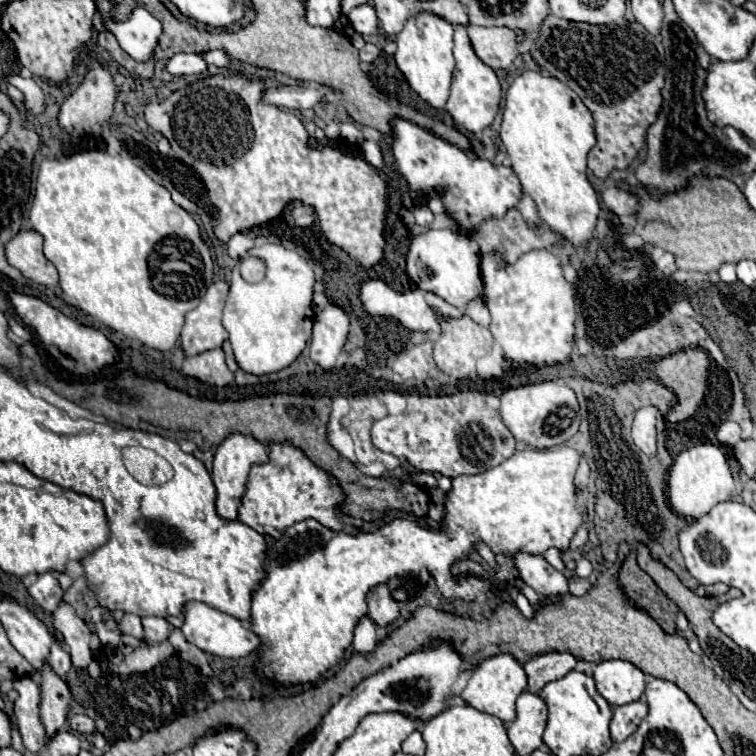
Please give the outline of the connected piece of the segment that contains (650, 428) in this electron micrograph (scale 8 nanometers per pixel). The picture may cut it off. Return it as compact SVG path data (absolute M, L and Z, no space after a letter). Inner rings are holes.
M656 407L638 409L632 425L634 443L648 455L656 453L656 413Z

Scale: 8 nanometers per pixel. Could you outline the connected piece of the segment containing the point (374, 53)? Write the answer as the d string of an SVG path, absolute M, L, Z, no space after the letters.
M367 43L359 50L360 59L363 63L372 63L381 54L381 50L374 44Z

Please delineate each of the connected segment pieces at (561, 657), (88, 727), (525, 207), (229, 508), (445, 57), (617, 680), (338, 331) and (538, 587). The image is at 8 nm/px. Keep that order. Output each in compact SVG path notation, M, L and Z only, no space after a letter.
M570 653L536 655L534 659L524 663L524 669L528 675L528 691L540 693L546 683L562 679L566 673L574 671L574 667L578 663L580 663L580 659Z
M72 715L68 725L72 731L76 731L80 735L92 735L92 731L94 731L94 721L86 715Z
M522 193L522 199L520 199L520 203L517 206L520 209L523 219L526 219L530 225L534 225L534 227L538 227L540 223L540 219L538 219L538 212L533 202L526 193Z
M232 433L218 445L218 449L214 453L214 463L212 463L212 481L216 485L216 513L218 513L218 517L236 519L236 515L238 515L236 509L244 495L250 467L254 463L266 463L266 461L268 461L266 447L252 435Z
M418 13L410 17L404 29L396 35L396 65L408 79L410 87L432 107L442 109L450 95L450 79L454 71L454 29L448 21L434 13Z
M602 661L594 671L598 693L612 705L626 705L644 695L644 673L628 661Z
M338 305L324 307L314 319L310 357L322 369L332 369L348 335L348 315Z
M524 551L512 553L512 563L520 575L520 579L530 585L536 593L550 597L560 597L568 593L566 577L556 571L542 555L530 555Z

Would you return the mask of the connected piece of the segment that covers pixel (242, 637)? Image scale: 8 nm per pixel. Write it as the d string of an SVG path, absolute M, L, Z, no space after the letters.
M186 603L184 607L184 627L182 627L182 633L184 633L184 639L196 647L200 647L202 651L208 651L210 655L216 655L216 657L246 657L254 651L260 649L262 645L262 639L252 631L248 629L240 619L228 615L228 613L222 613L206 603Z

